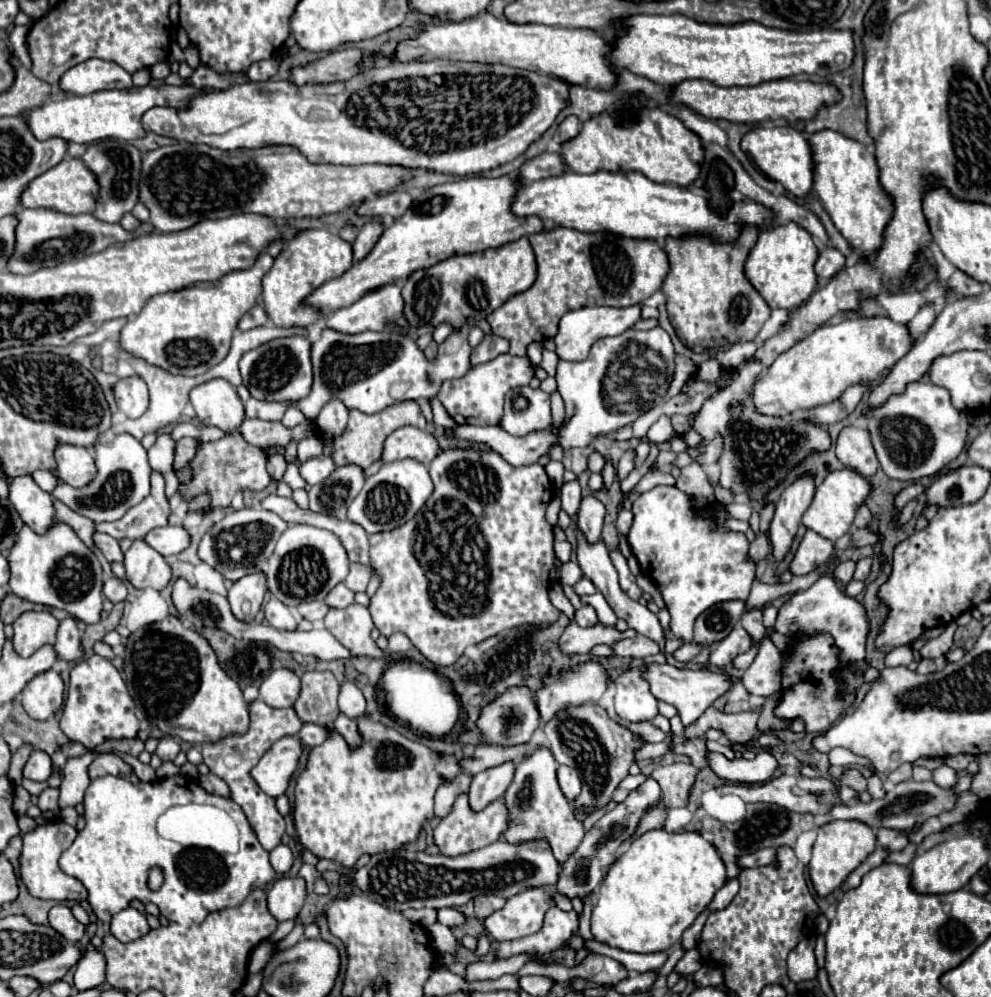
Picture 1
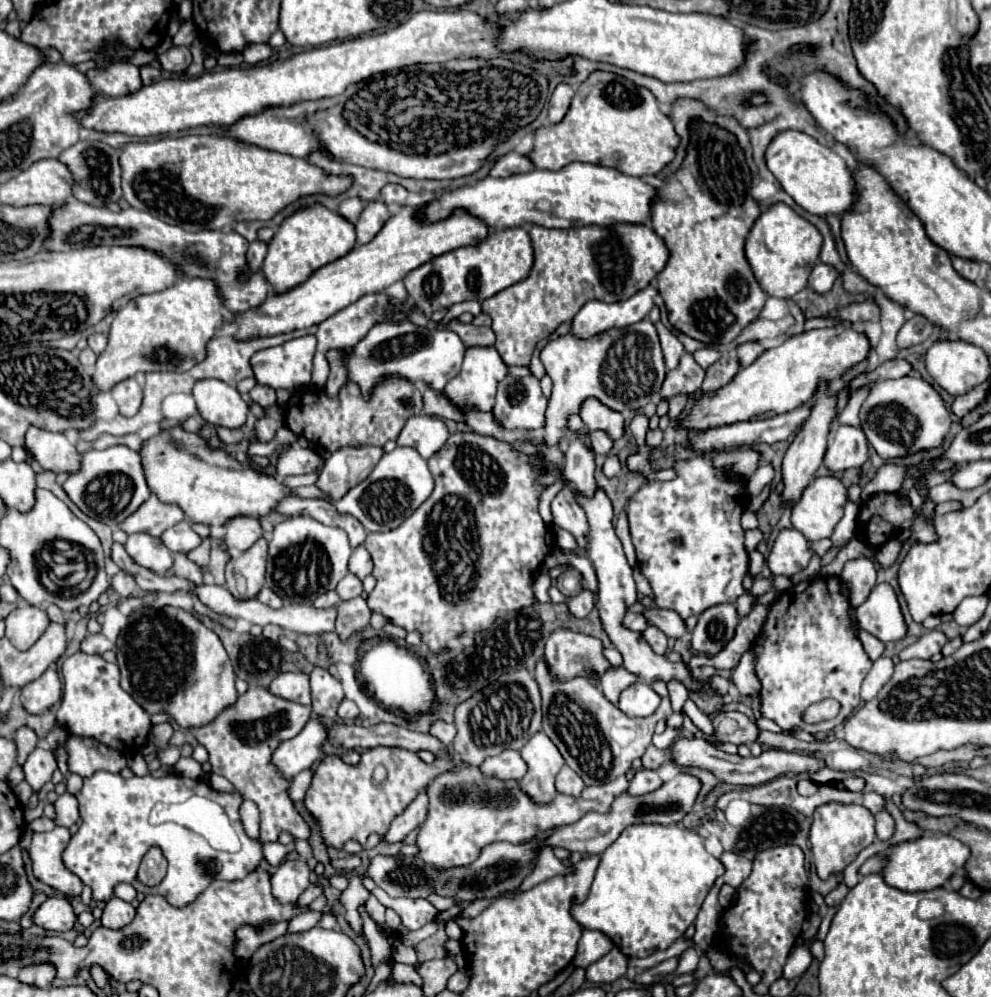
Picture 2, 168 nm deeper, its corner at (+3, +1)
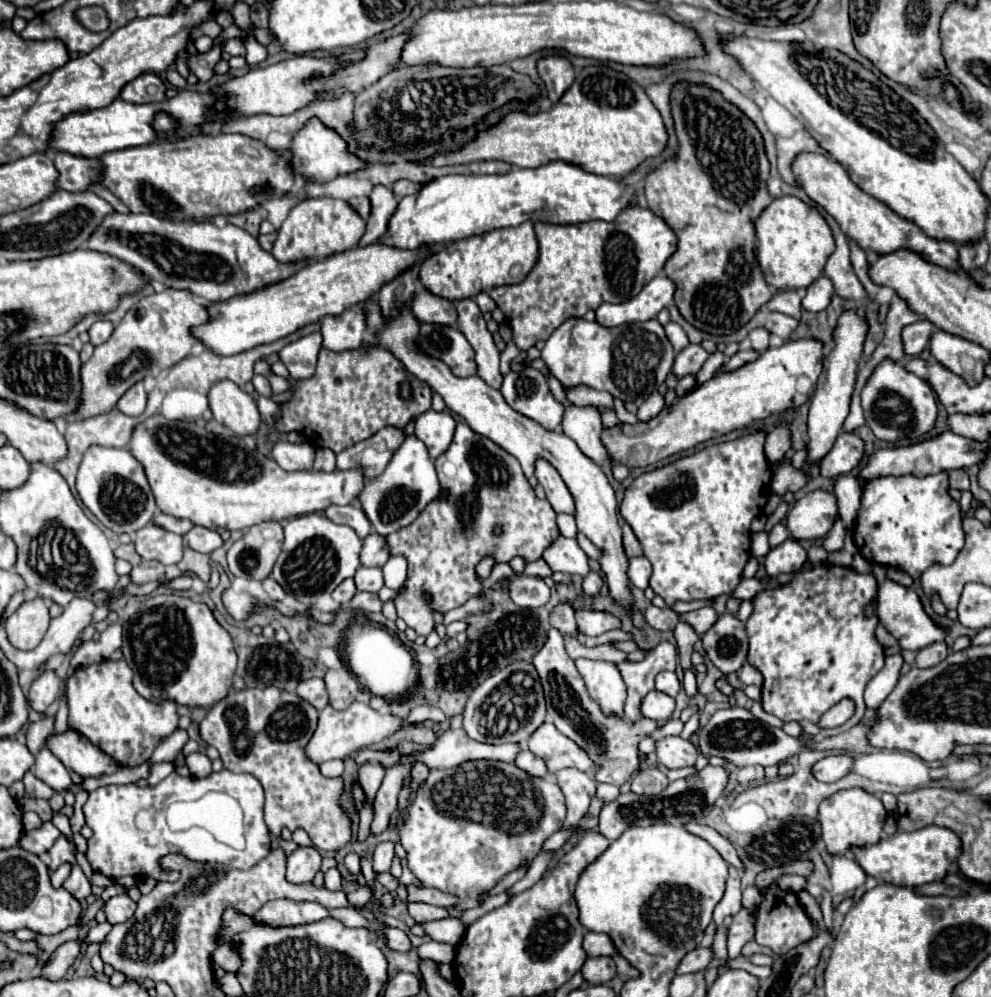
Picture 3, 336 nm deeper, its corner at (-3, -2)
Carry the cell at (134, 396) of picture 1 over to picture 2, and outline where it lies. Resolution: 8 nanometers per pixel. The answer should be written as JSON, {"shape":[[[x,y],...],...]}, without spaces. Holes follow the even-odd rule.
{"shape":[[[129,378],[129,380],[119,382],[119,384],[111,390],[111,396],[113,396],[113,400],[117,402],[119,412],[121,412],[123,416],[135,416],[137,410],[139,410],[139,406],[141,406],[141,400],[143,400],[141,386],[137,384],[135,378]]]}

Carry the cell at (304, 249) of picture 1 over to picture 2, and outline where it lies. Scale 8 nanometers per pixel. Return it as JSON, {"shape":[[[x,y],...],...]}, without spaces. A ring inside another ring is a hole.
{"shape":[[[323,204],[299,208],[281,222],[279,230],[267,244],[263,274],[275,292],[285,292],[301,284],[301,280],[307,280],[317,268],[345,256],[353,246],[355,246],[355,226],[341,214],[325,208]]]}

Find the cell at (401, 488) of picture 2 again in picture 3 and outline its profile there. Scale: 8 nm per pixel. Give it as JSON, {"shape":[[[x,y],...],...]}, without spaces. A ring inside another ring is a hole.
{"shape":[[[411,435],[393,453],[385,471],[361,489],[357,499],[367,519],[371,521],[373,529],[379,535],[387,537],[411,525],[421,515],[421,511],[439,495],[439,491],[441,491],[441,485],[439,485],[439,479],[433,467],[433,459],[429,457],[427,447],[419,439],[415,439],[415,435]]]}

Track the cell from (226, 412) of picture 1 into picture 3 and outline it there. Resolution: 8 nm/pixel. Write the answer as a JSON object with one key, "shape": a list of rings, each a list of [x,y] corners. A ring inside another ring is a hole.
{"shape":[[[231,381],[215,383],[207,399],[213,411],[213,419],[229,427],[235,435],[243,437],[259,429],[261,417],[257,411],[257,403],[235,383]]]}

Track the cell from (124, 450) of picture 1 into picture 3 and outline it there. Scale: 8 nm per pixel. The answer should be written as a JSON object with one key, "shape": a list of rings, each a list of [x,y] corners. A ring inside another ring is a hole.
{"shape":[[[99,445],[89,447],[77,473],[77,493],[83,505],[115,533],[135,533],[145,527],[157,511],[143,465],[127,449],[109,449]]]}

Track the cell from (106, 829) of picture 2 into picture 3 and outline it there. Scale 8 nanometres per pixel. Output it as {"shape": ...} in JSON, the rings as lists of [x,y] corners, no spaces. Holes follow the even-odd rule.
{"shape":[[[227,769],[211,773],[205,779],[181,777],[171,773],[157,785],[139,787],[129,785],[107,785],[89,793],[87,803],[83,805],[85,823],[91,827],[93,837],[87,841],[87,861],[95,873],[101,873],[109,879],[119,879],[131,875],[135,879],[153,877],[155,881],[177,881],[179,871],[165,873],[157,867],[157,859],[167,853],[181,853],[189,861],[197,863],[225,863],[235,869],[251,869],[263,861],[269,853],[269,829],[263,821],[263,787],[253,775],[235,775]]]}

